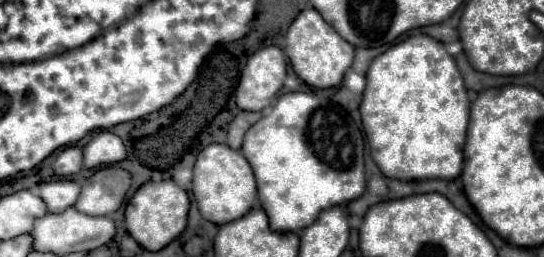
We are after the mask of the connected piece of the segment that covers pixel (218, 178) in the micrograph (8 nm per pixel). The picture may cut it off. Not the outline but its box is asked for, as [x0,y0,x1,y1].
[193,143,257,225]

